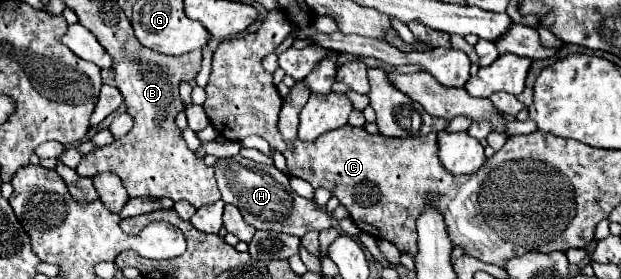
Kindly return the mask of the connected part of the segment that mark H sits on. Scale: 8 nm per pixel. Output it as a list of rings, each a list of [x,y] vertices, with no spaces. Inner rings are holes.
[[[238,154],[234,158],[219,158],[213,168],[221,198],[235,204],[241,210],[245,222],[257,230],[285,232],[303,238],[309,230],[325,230],[333,226],[331,216],[323,212],[315,202],[293,192],[289,178],[276,167],[256,163]]]

